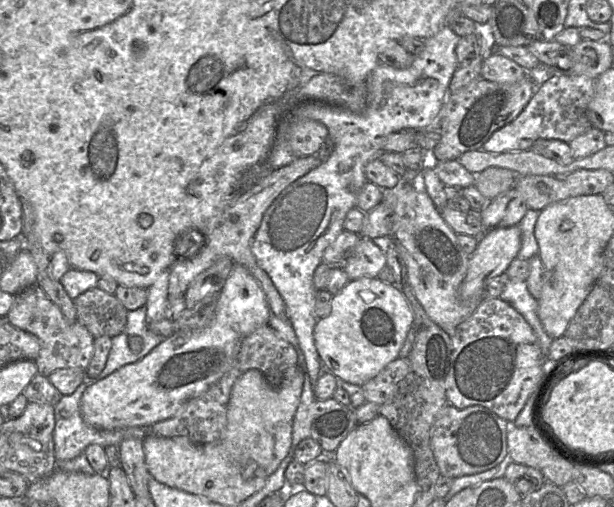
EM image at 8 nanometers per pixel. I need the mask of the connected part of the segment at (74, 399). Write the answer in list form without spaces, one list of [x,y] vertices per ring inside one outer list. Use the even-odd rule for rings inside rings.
[[[88,380],[82,382],[76,390],[70,395],[61,395],[58,403],[54,406],[54,417],[55,417],[55,425],[53,430],[53,441],[54,441],[54,455],[56,459],[56,469],[57,469],[57,461],[69,460],[73,459],[76,456],[80,455],[84,452],[84,449],[90,444],[98,444],[103,448],[109,445],[118,446],[123,440],[128,438],[135,438],[134,435],[138,436],[139,439],[143,440],[144,435],[146,433],[146,428],[139,427],[128,427],[122,429],[114,429],[114,430],[102,430],[89,426],[86,424],[81,416],[80,412],[80,399],[81,396],[88,384]]]

